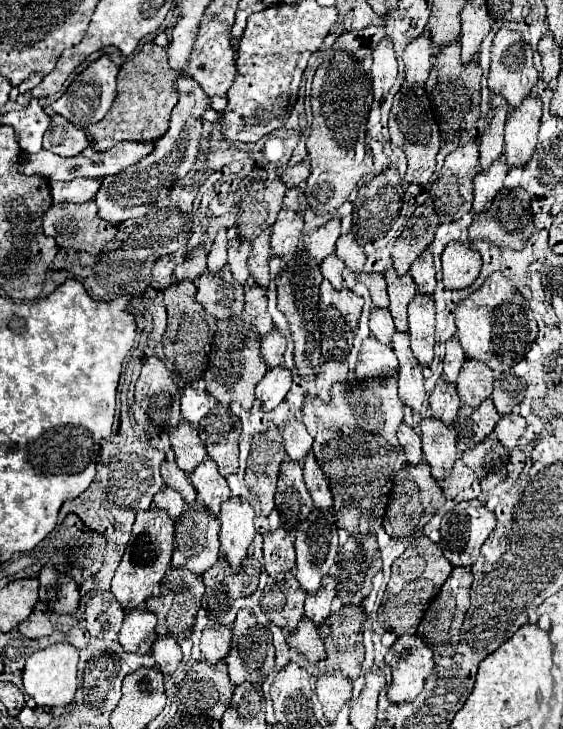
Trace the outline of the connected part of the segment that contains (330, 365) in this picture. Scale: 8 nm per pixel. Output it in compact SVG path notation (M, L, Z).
M327 360L321 364L321 372L317 374L317 396L323 402L329 402L329 388L333 382L345 382L347 380L347 364L341 360Z

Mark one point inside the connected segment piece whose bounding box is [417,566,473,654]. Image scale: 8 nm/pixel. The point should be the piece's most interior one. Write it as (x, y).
(441, 626)

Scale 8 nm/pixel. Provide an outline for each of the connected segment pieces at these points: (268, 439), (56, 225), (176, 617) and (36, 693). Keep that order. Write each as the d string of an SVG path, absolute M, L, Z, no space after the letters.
M269 424L265 432L259 432L253 438L245 468L245 482L261 502L263 514L269 514L275 508L273 492L283 458L285 458L283 436L275 424Z
M93 200L83 202L83 204L73 204L73 202L63 202L63 204L53 204L45 214L43 214L43 232L45 236L53 236L59 244L59 248L65 250L85 250L93 256L97 256L105 244L117 234L115 226L109 222L103 222L97 216L97 204Z
M169 568L161 580L161 594L145 600L145 606L157 616L157 634L171 634L177 638L177 642L181 642L181 638L187 638L195 624L195 614L201 606L203 592L205 586L199 574L187 568Z
M67 642L51 644L43 650L33 652L25 660L25 668L23 668L25 694L29 694L37 702L37 706L43 706L43 708L67 706L69 702L73 702L73 696L77 690L77 660L79 660L77 648Z

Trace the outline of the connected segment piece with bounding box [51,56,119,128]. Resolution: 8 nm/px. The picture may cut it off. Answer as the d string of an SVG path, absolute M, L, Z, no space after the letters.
M101 56L85 72L81 72L77 76L77 80L61 94L61 98L51 104L51 108L79 128L87 128L89 124L103 120L105 112L111 108L111 104L117 96L117 72L119 72L119 68L111 62L111 58Z

